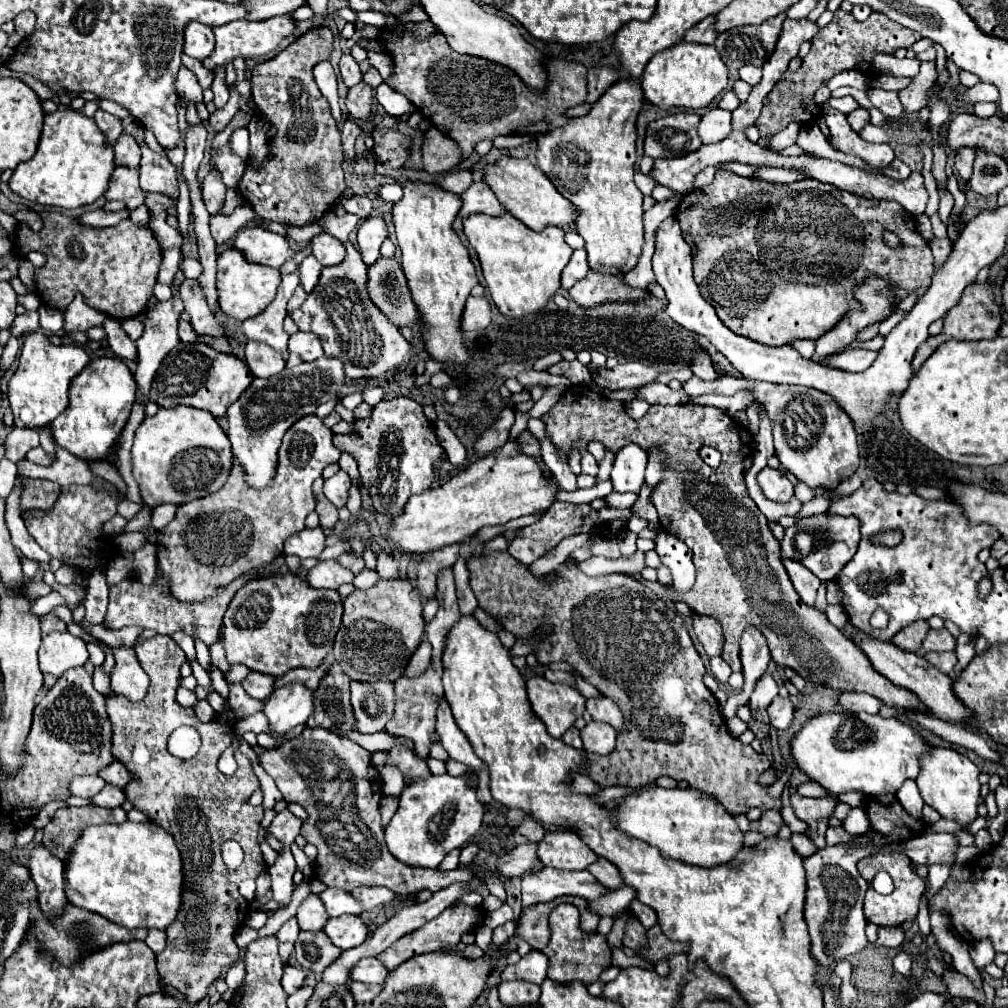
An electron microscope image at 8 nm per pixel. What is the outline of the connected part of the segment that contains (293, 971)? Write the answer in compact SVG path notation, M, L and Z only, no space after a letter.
M284 966L284 976L282 976L282 988L286 994L294 994L302 984L304 984L306 972L302 968L294 966Z

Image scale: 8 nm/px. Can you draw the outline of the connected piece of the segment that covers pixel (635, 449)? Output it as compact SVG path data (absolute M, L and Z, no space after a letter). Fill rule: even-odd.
M636 444L624 446L614 458L614 466L612 466L612 474L610 474L614 492L638 494L642 488L642 482L644 482L646 462L648 462L648 454L640 446L636 446Z

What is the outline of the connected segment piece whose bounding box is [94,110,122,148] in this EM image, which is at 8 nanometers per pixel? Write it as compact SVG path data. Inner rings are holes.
M98 110L96 116L94 116L94 122L96 122L96 126L106 134L106 148L114 146L114 142L116 142L118 136L122 134L120 118L116 118L116 116L112 116L112 114L106 114L106 112Z

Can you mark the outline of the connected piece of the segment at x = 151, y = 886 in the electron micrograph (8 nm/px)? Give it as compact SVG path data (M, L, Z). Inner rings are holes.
M154 822L94 824L82 830L66 860L66 898L118 926L164 930L178 914L182 860L174 838Z

